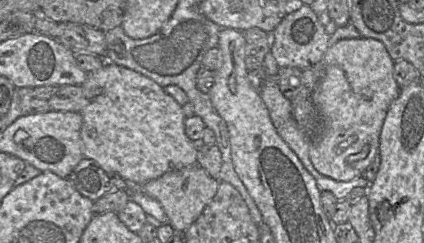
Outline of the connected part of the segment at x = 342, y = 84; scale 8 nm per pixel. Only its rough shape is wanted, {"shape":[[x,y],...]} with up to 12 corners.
{"shape":[[385,46],[328,47],[309,158],[348,182],[379,154],[400,93]]}

